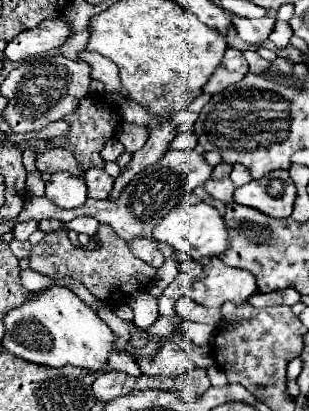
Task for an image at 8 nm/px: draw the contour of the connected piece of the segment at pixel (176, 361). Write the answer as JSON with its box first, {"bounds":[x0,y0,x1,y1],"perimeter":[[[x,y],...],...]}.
{"bounds":[137,341,195,377],"perimeter":[[[165,341],[163,349],[155,357],[151,357],[151,359],[137,357],[137,361],[139,361],[143,375],[177,377],[195,367],[193,361],[189,359],[189,355],[181,347],[177,347],[173,341]]]}

